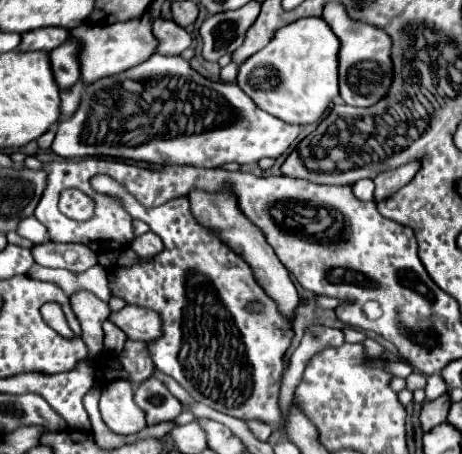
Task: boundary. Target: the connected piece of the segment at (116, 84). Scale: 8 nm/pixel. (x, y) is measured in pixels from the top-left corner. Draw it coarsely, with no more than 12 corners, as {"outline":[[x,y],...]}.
{"outline":[[153,55],[87,85],[51,149],[277,159],[301,127]]}

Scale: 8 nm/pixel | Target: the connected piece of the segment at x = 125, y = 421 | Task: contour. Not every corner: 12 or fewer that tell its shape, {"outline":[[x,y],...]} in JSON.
{"outline":[[123,379],[103,387],[99,411],[115,433],[145,427],[133,403],[133,387]]}

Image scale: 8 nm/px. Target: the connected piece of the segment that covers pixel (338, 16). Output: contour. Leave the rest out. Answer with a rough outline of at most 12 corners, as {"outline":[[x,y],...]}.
{"outline":[[341,3],[323,19],[339,37],[339,93],[369,107],[391,83],[391,39]]}

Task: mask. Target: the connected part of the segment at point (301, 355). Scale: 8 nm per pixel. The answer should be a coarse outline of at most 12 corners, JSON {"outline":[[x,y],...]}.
{"outline":[[325,325],[307,327],[283,375],[279,403],[289,411],[307,361],[319,349],[343,345],[343,333]]}

